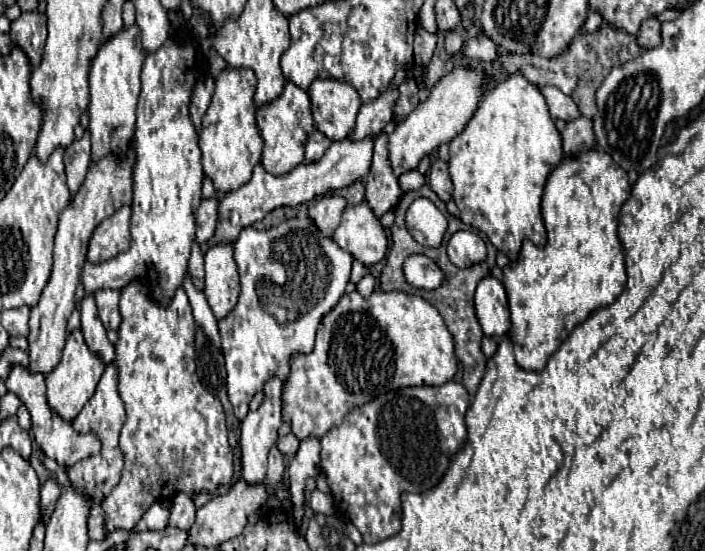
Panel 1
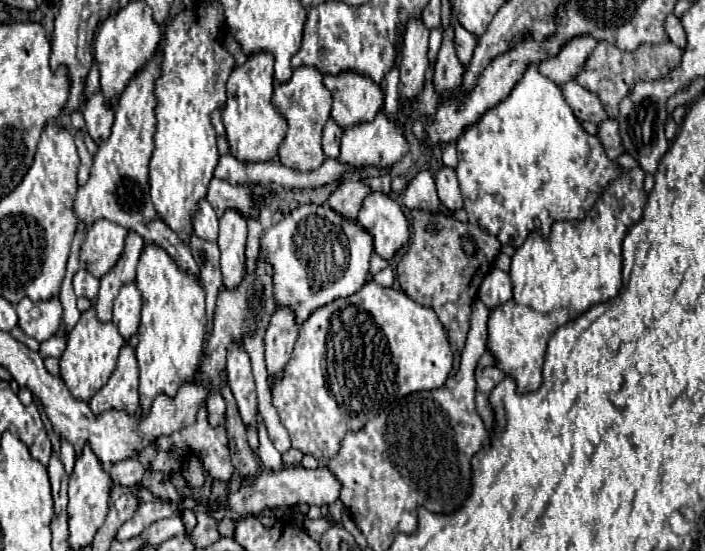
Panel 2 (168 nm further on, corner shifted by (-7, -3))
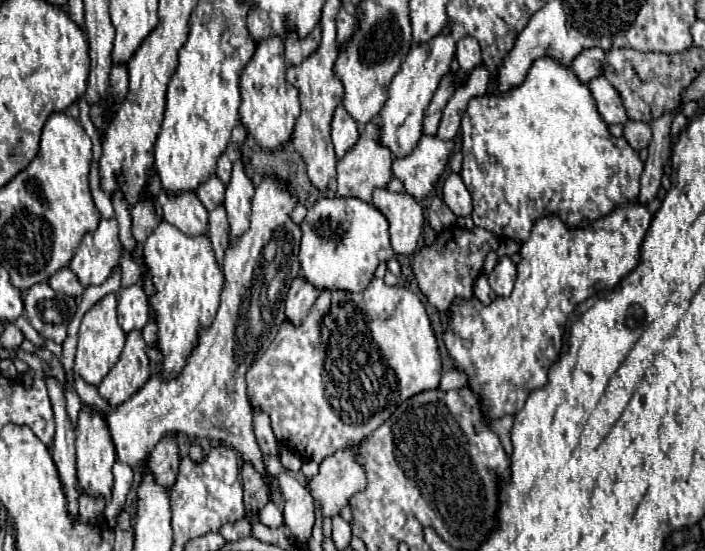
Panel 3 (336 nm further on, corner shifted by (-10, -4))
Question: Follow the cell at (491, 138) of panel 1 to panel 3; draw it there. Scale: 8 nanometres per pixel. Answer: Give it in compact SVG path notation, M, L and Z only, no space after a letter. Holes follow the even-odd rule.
M542 57L542 59L534 61L524 83L510 89L508 93L504 93L504 95L488 93L484 97L476 97L470 101L466 115L462 117L462 153L464 153L464 165L462 165L460 177L472 195L474 210L472 219L475 225L482 227L482 229L490 229L496 237L512 237L516 241L526 241L534 221L538 217L544 217L546 213L558 213L558 217L562 217L566 221L574 221L574 225L578 225L578 223L588 225L590 221L596 221L598 217L604 217L606 213L610 213L610 209L614 209L614 205L620 205L624 201L634 201L638 197L638 191L640 191L638 179L640 179L642 169L644 169L644 165L640 165L638 153L634 149L630 149L630 145L626 145L626 139L624 137L612 137L608 133L608 127L602 121L600 113L596 111L596 105L594 105L594 99L592 99L588 87L578 81L578 77L572 73L572 69L558 65L550 57Z

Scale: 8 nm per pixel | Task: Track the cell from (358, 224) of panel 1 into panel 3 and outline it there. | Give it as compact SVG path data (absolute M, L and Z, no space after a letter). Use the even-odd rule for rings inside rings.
M376 189L372 193L372 205L388 221L390 245L394 253L412 255L424 225L422 207L416 203L416 199L408 193L392 193L388 189Z

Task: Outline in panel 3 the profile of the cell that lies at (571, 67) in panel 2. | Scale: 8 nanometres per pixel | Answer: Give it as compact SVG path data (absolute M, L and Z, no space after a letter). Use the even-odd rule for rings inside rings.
M598 47L584 49L574 61L572 61L572 71L582 83L588 83L590 79L602 75L602 65L604 65L604 51Z

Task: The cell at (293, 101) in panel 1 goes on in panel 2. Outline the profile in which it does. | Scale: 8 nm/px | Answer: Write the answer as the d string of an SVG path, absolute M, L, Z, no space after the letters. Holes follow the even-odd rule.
M313 66L295 68L293 76L287 82L275 84L273 104L289 124L287 136L279 148L279 158L283 166L299 170L299 172L309 172L309 170L319 168L325 160L325 154L321 150L321 132L323 132L325 122L329 120L329 110L333 104L333 98L323 84L321 72Z

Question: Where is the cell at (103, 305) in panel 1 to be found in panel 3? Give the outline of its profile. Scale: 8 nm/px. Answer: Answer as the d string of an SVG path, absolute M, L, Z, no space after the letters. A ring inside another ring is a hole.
M132 285L130 289L124 289L118 297L118 325L122 327L122 331L142 331L148 321L150 307L142 285Z

